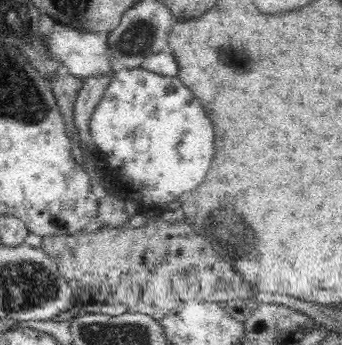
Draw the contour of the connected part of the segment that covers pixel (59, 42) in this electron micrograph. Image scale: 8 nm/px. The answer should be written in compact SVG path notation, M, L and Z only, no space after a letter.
M55 22L49 30L49 45L51 55L61 59L68 72L82 80L91 76L109 76L118 67L111 59L108 34L102 32L81 32L74 28Z

